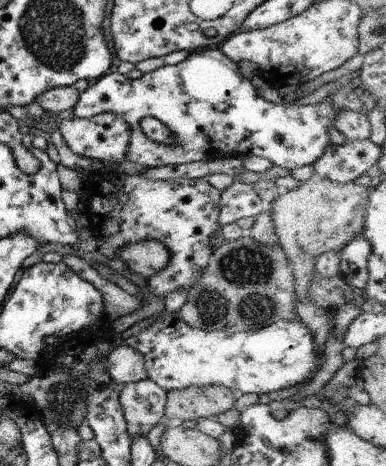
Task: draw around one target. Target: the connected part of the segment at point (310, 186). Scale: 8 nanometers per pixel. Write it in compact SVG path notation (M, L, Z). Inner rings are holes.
M314 174L310 179L299 182L296 189L278 194L266 207L272 217L274 235L292 266L297 301L308 303L306 289L312 279L309 271L313 269L314 259L322 252L338 252L348 241L352 241L352 237L361 233L370 188L353 182L340 185Z

